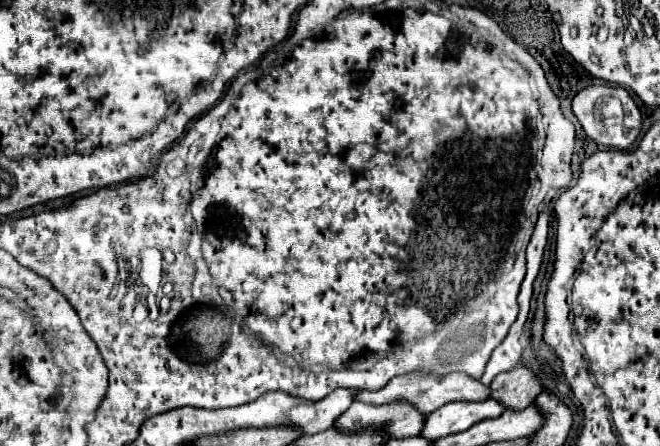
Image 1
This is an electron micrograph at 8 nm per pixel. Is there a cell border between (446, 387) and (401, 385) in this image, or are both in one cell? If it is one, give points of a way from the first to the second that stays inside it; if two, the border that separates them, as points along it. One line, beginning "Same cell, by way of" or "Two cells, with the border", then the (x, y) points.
Same cell, by way of (403, 382)

